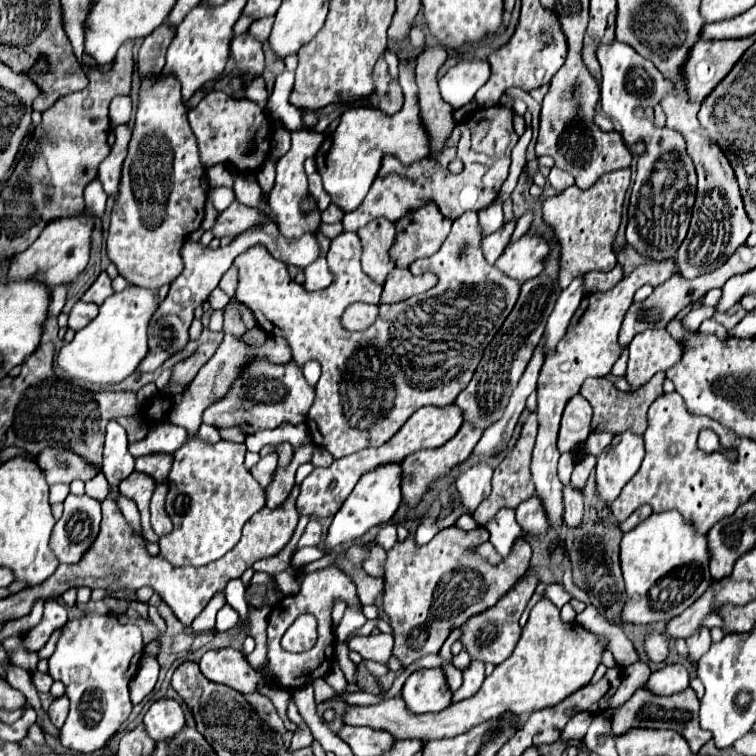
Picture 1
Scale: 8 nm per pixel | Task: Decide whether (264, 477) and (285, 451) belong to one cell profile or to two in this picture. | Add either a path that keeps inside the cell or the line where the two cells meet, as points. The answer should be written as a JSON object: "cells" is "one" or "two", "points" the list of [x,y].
{"cells":"two","points":[[261,458],[266,457],[266,455],[269,455],[274,451],[277,451],[278,467]]}

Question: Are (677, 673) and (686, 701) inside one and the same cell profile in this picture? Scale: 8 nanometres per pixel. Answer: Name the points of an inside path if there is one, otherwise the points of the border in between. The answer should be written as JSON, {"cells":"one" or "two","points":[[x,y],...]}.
{"cells":"two","points":[[646,686],[646,689],[654,693],[655,696],[675,695],[676,693],[681,693],[684,689],[687,689],[689,687]]}

